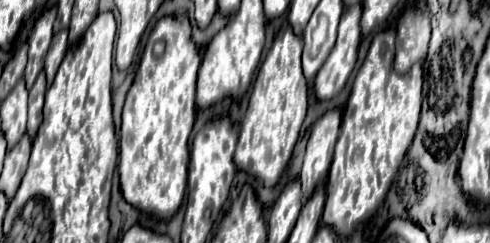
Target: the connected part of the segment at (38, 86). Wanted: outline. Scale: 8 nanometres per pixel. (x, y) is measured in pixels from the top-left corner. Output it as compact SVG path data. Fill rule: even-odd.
M39 74L33 88L29 90L29 122L27 122L27 134L33 138L37 134L37 128L41 124L41 112L43 112L43 96L45 96L45 76Z

